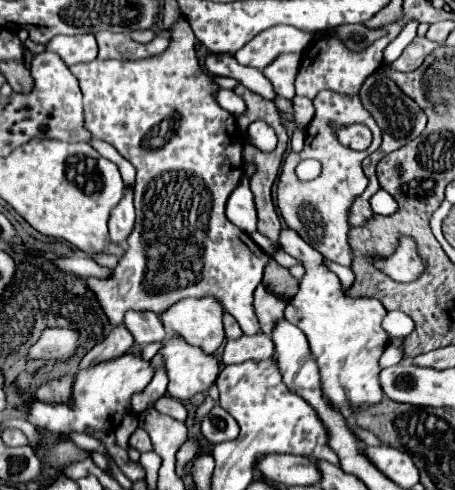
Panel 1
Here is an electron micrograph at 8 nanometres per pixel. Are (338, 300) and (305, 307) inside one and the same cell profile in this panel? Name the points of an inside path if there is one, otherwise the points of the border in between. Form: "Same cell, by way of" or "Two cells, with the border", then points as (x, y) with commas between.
Same cell, by way of (328, 311)

